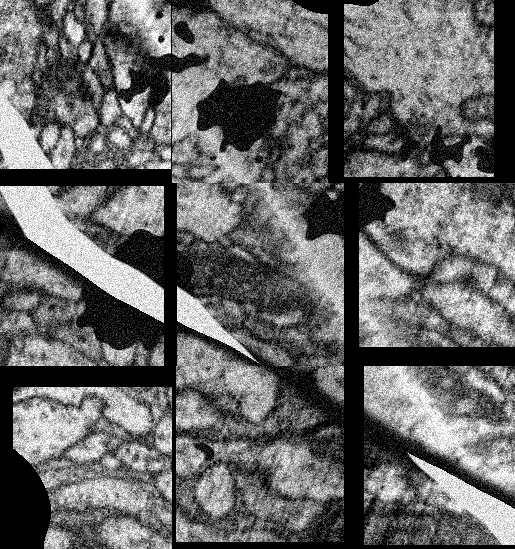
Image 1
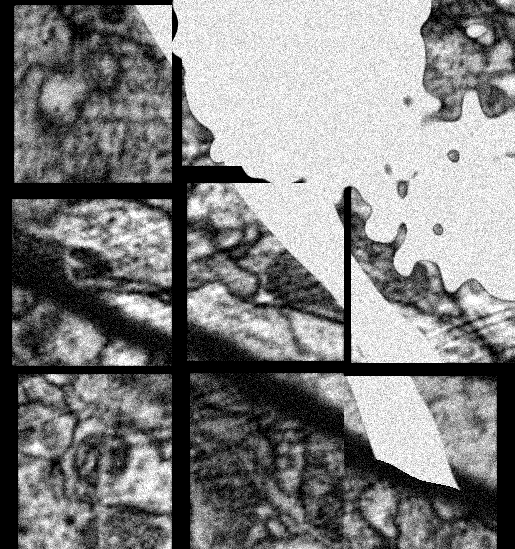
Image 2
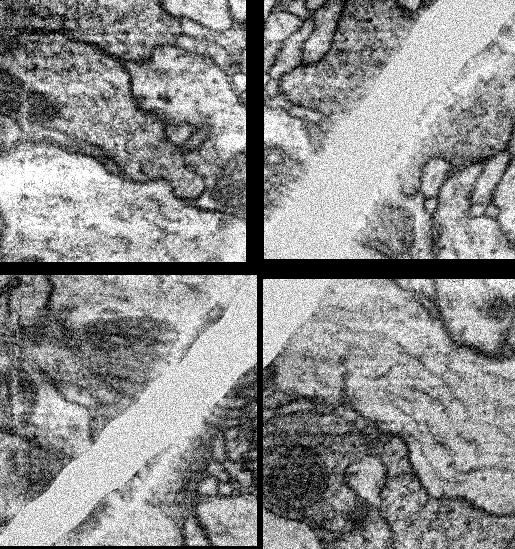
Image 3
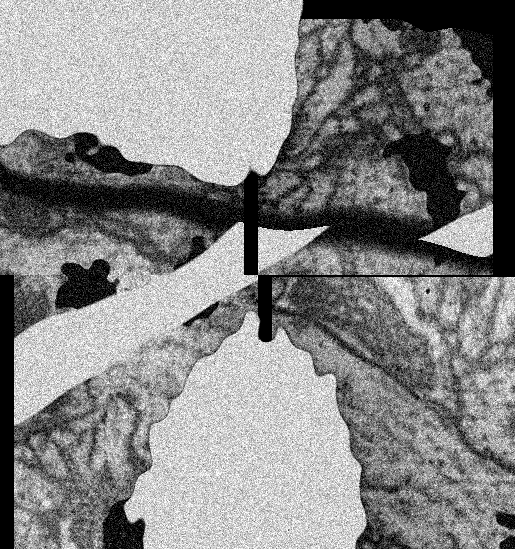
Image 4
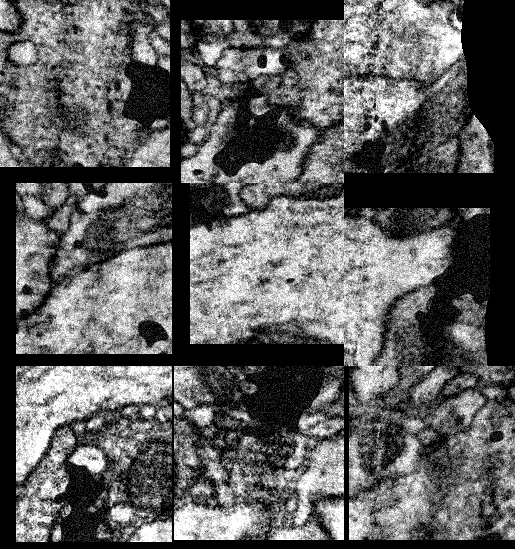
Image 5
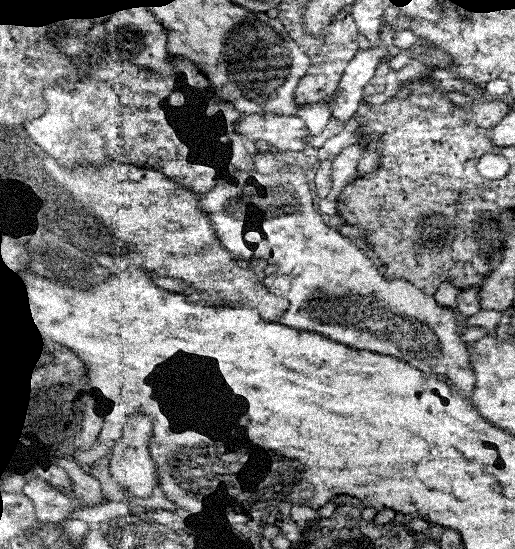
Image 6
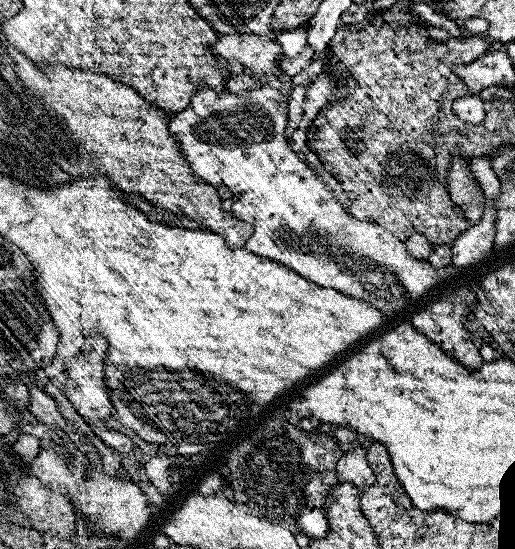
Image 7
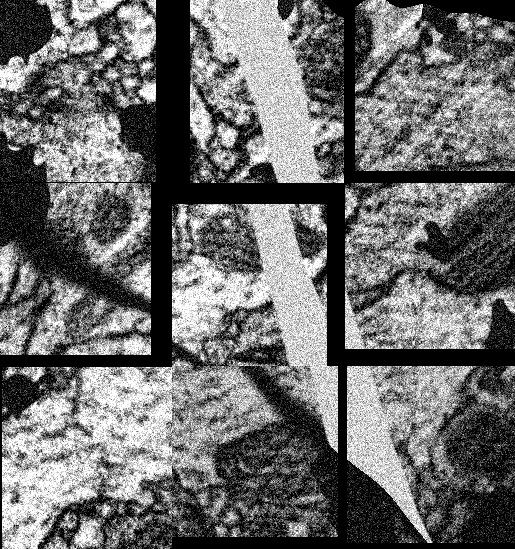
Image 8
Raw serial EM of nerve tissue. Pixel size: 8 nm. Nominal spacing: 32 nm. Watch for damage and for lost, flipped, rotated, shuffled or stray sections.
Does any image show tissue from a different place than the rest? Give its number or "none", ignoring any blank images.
1

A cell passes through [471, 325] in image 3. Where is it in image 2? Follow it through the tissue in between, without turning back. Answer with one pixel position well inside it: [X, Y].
[505, 307]

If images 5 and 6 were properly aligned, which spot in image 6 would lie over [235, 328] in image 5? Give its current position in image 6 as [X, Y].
[287, 439]

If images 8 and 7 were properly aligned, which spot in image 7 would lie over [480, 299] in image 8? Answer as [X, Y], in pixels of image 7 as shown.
[22, 189]

